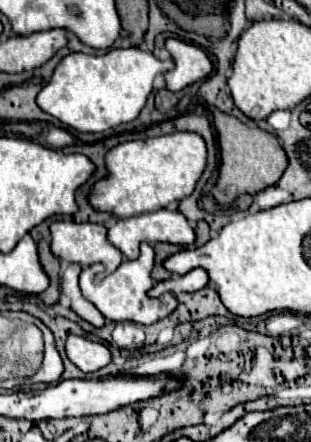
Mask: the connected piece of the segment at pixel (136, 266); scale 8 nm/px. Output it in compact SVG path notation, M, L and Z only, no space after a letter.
M142 242L140 246L140 256L136 260L124 260L118 270L114 270L112 274L108 274L102 282L94 282L94 276L98 272L104 270L102 264L92 264L88 268L82 270L80 274L80 290L82 294L104 314L104 318L112 320L112 322L136 322L136 324L154 324L160 318L166 318L168 314L172 314L178 306L178 300L174 294L164 294L162 298L150 298L146 292L154 286L150 272L154 266L154 250L150 244Z

